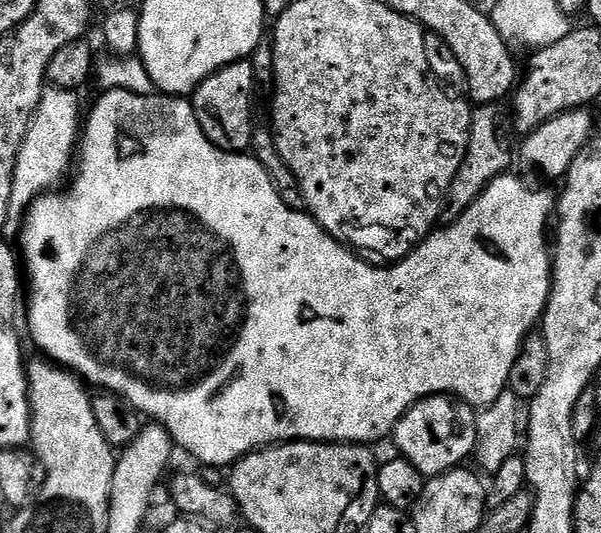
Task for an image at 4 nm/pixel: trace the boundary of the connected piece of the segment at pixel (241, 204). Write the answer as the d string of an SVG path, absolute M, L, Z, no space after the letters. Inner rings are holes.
M109 90L100 92L100 97L96 99L95 106L91 109L91 118L86 118L85 124L81 129L81 140L77 145L77 169L79 165L79 174L75 177L71 189L64 193L52 191L44 193L29 208L27 215L23 219L21 226L21 238L23 237L23 253L21 249L21 261L31 272L31 310L27 313L27 321L31 324L31 337L35 340L35 345L43 349L42 356L50 359L57 365L71 370L76 377L82 379L88 386L96 390L114 393L117 397L124 397L136 413L152 422L164 425L167 434L171 436L172 442L179 445L187 453L192 453L199 460L200 466L218 465L220 467L230 467L247 453L253 453L256 449L262 449L268 445L277 445L288 441L318 441L320 443L372 443L379 441L382 437L390 438L395 431L395 424L402 419L411 406L416 401L423 401L426 397L438 397L440 395L450 395L457 397L461 401L467 402L472 407L482 407L491 405L507 389L507 380L509 371L513 371L513 359L517 359L517 351L521 343L533 330L540 324L543 310L547 307L547 300L551 297L551 271L553 268L553 253L549 248L549 233L547 237L547 220L553 217L553 197L547 193L534 193L525 182L519 177L504 175L493 179L485 191L471 206L452 225L443 225L436 228L420 241L402 261L388 264L386 267L380 267L375 263L368 263L360 259L347 246L342 245L340 241L330 237L324 229L319 226L315 218L302 208L291 209L283 200L278 191L275 190L275 182L261 167L261 163L253 155L246 152L230 153L224 149L219 149L201 131L201 123L197 123L195 106L190 100L181 97L172 97L170 95L145 95L133 94L127 90ZM171 157L171 182L155 181L163 173L163 164Z

